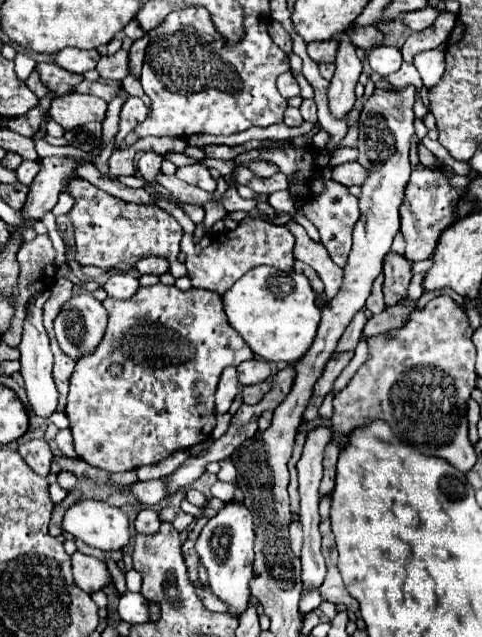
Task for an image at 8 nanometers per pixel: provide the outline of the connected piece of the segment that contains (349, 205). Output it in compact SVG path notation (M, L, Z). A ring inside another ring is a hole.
M323 180L323 192L317 196L311 196L307 202L303 202L301 212L319 230L319 236L321 236L319 242L327 248L331 260L343 268L347 262L347 254L351 250L351 232L353 232L355 222L359 220L357 198L353 194L349 194L345 186L341 186L333 180Z

